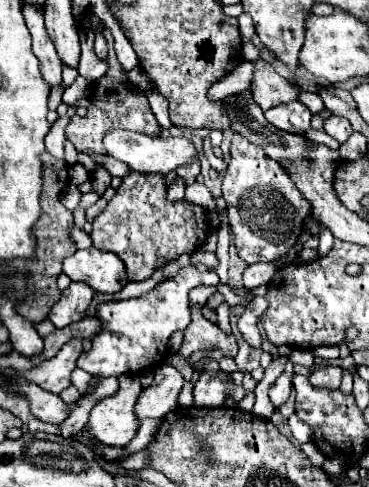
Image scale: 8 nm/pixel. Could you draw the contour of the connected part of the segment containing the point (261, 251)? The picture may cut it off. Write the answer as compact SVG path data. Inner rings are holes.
M234 134L232 146L230 146L230 156L232 158L230 158L230 164L226 168L224 182L222 182L222 198L226 200L228 218L230 218L230 210L232 210L232 226L230 226L230 230L234 234L234 244L236 244L238 256L242 260L246 260L248 264L274 262L276 258L280 258L298 240L298 236L302 232L302 226L304 226L304 218L310 214L312 204L296 188L296 184L294 184L292 176L286 172L286 168L278 160L268 158L260 146L252 144L244 136Z

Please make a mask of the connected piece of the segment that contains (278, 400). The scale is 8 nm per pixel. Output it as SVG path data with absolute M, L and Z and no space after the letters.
M288 362L286 370L284 370L284 372L276 378L276 382L270 386L270 402L272 402L276 408L280 408L280 406L288 400L290 390L292 390L292 376L294 376L292 364Z

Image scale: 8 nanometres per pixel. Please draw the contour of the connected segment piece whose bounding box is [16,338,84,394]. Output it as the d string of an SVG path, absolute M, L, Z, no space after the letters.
M72 338L60 348L60 352L54 358L44 360L42 364L34 366L28 372L16 372L16 376L24 376L26 380L32 380L40 388L58 394L70 386L72 366L76 366L76 360L82 352L84 352L82 338Z

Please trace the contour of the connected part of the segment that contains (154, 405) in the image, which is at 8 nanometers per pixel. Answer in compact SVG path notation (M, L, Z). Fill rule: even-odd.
M164 364L156 370L154 382L142 390L142 394L136 400L134 412L140 422L146 418L164 418L168 412L172 412L178 406L178 394L184 384L182 374L170 366Z

